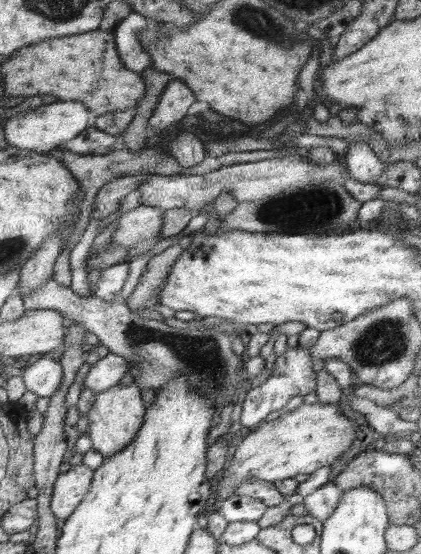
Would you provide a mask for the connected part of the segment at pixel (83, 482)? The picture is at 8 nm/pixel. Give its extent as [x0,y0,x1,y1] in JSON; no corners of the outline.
[50,464,94,522]

